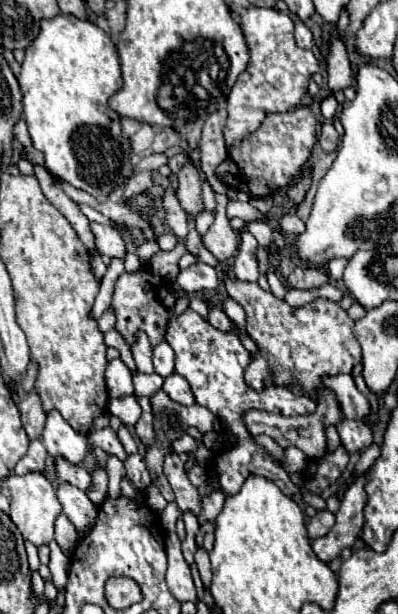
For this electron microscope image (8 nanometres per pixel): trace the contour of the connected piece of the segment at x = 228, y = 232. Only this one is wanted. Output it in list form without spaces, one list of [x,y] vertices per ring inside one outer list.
[[[215,194],[216,199],[216,219],[210,225],[210,229],[200,235],[204,247],[218,259],[218,261],[226,261],[228,257],[232,257],[236,253],[238,247],[238,239],[226,219],[226,208],[229,198],[226,194]]]

